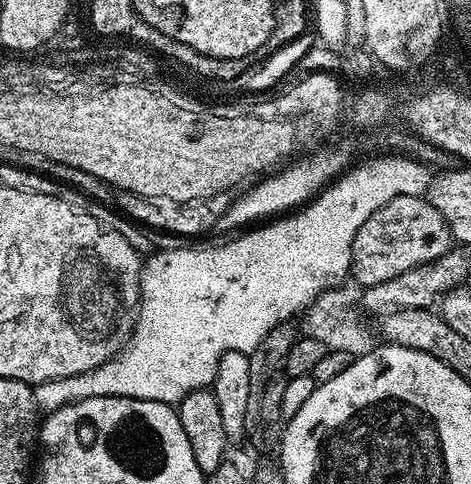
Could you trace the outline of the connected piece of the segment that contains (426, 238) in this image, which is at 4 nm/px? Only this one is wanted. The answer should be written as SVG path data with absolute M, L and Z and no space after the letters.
M399 195L375 211L355 232L349 272L361 287L387 283L387 279L395 279L403 271L438 261L450 248L449 225L430 201L424 196Z

